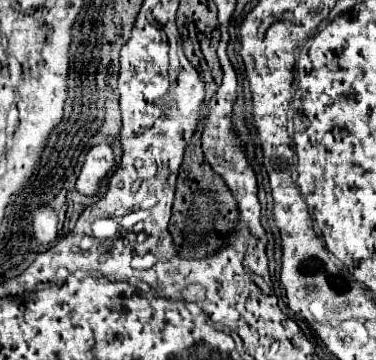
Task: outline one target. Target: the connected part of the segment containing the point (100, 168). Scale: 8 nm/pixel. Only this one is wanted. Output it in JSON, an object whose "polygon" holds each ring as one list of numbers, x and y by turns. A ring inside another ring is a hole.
{"polygon":[[96,145,90,149,76,181,76,189,86,197,98,197,100,185,114,167,114,153,110,145]]}

